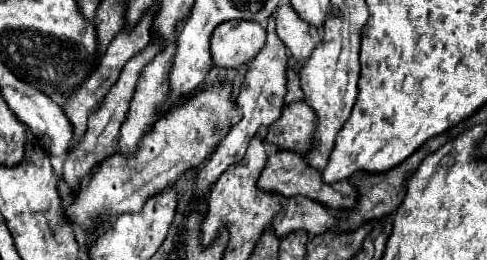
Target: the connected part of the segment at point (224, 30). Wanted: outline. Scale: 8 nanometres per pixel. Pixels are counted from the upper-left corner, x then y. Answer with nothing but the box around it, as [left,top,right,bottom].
[211,20,265,68]

